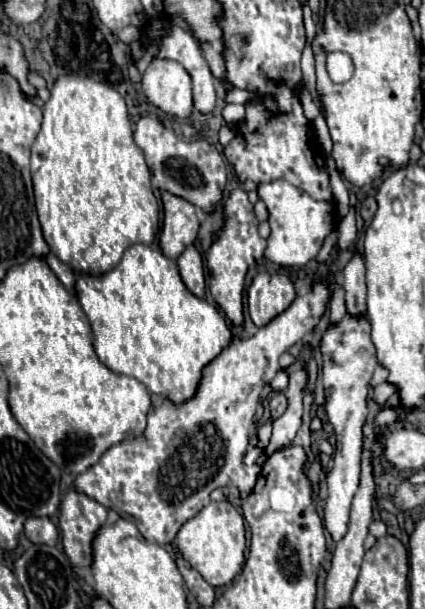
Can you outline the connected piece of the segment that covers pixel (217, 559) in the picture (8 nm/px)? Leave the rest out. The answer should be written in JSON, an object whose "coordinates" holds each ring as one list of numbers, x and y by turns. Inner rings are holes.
{"coordinates":[[230,501,222,503,210,503,206,505,196,517,186,521,174,543,178,545,182,557,212,585,212,587,224,587,232,583,232,579,242,571,246,561,246,529,244,519,236,511,236,507]]}

